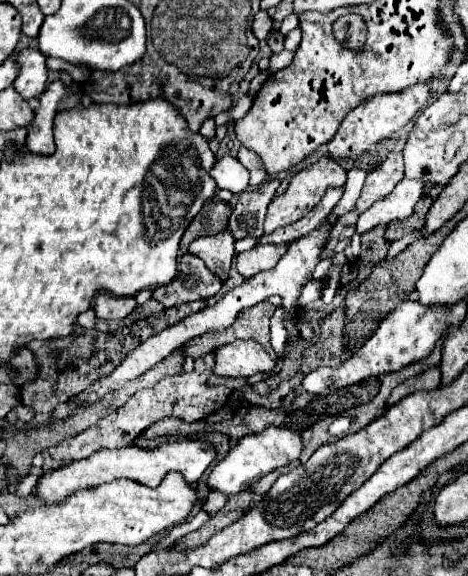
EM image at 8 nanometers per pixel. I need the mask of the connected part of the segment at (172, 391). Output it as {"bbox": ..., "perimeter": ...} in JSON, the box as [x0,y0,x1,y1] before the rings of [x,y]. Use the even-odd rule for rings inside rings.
{"bbox":[49,354,231,462],"perimeter":[[[205,354],[201,358],[195,360],[195,370],[193,372],[183,372],[177,376],[169,376],[163,378],[155,388],[149,390],[139,390],[133,398],[127,400],[127,404],[111,414],[107,414],[97,426],[85,430],[79,436],[67,438],[61,444],[49,448],[49,454],[53,460],[57,462],[73,462],[73,460],[83,460],[89,458],[91,454],[99,452],[101,448],[125,448],[131,446],[133,440],[145,432],[151,424],[175,416],[181,418],[185,422],[197,422],[213,412],[217,412],[219,408],[225,406],[231,390],[227,390],[225,386],[207,386],[207,378],[213,374],[213,366],[215,366],[215,354]]]}

